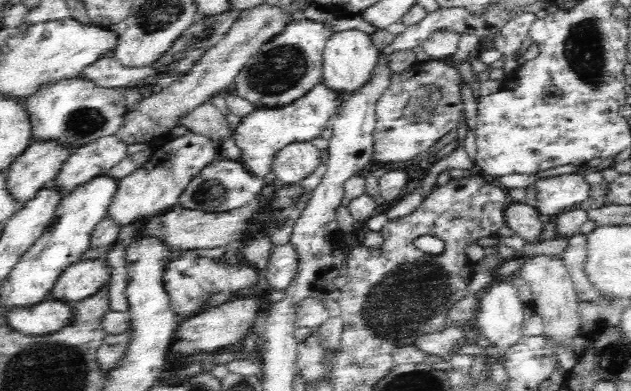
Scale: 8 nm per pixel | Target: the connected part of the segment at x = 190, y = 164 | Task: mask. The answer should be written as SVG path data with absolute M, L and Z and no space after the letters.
M190 131L174 138L164 146L155 146L151 158L140 169L117 181L116 191L108 203L104 220L116 227L124 227L158 211L166 211L179 201L189 181L204 169L213 158L219 157L219 146L204 136Z

